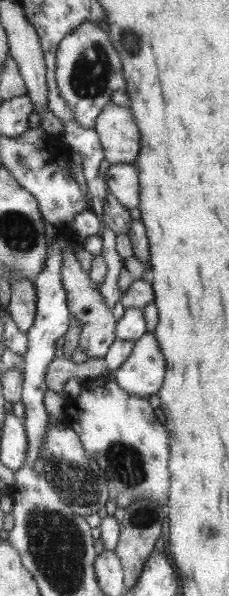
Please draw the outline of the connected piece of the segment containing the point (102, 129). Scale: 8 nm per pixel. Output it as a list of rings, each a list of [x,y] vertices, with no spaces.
[[[107,103],[99,113],[94,129],[98,132],[107,162],[111,165],[136,164],[142,135],[129,106]]]

